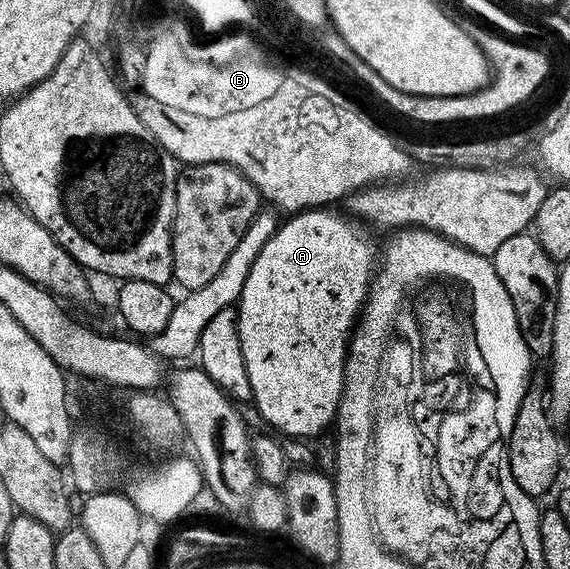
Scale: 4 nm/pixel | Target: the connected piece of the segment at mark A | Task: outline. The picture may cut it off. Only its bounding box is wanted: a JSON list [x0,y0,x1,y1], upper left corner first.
[237,209,377,440]

